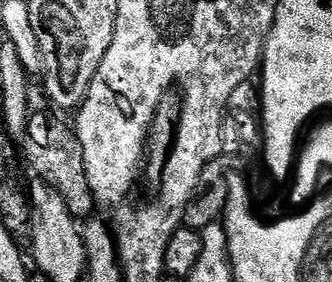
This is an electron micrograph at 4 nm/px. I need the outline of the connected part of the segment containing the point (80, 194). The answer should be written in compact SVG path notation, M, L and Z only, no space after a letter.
M33 112L28 118L27 131L20 144L36 179L59 191L72 217L78 221L89 218L94 207L96 208L96 200L86 179L82 147L77 141L75 130L52 115Z

